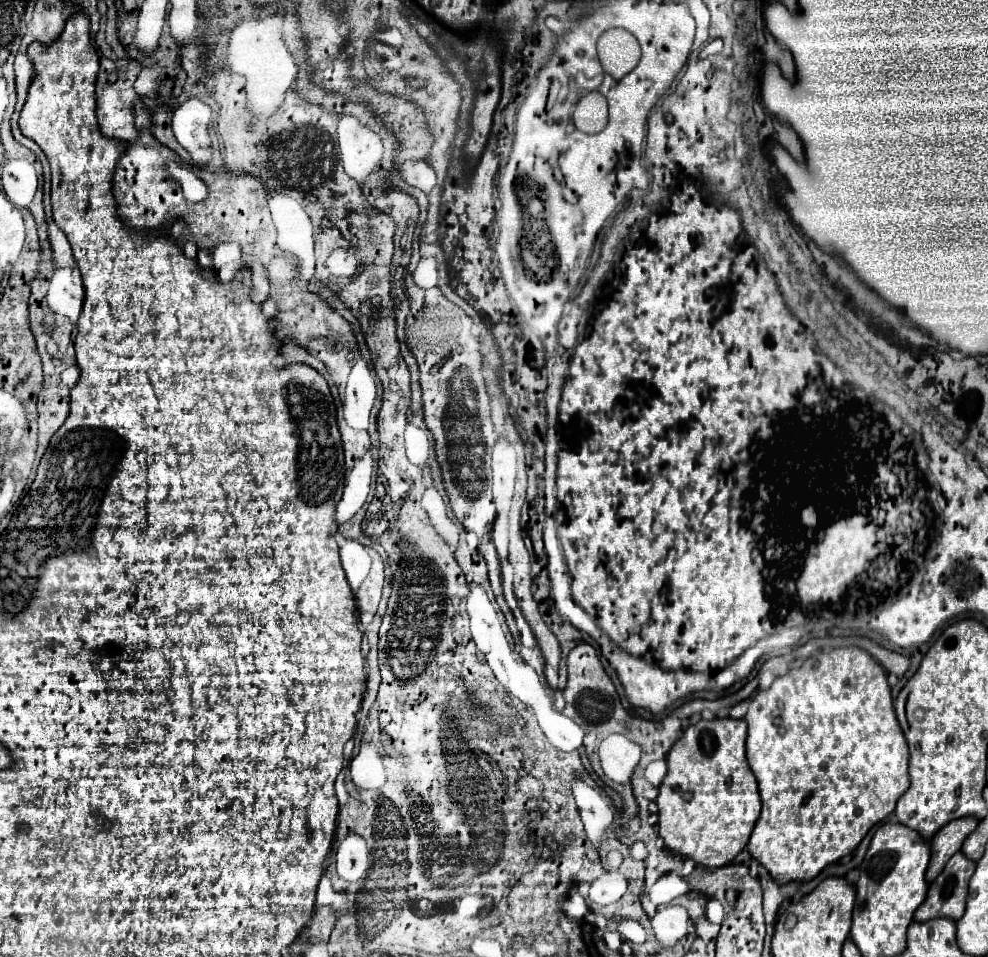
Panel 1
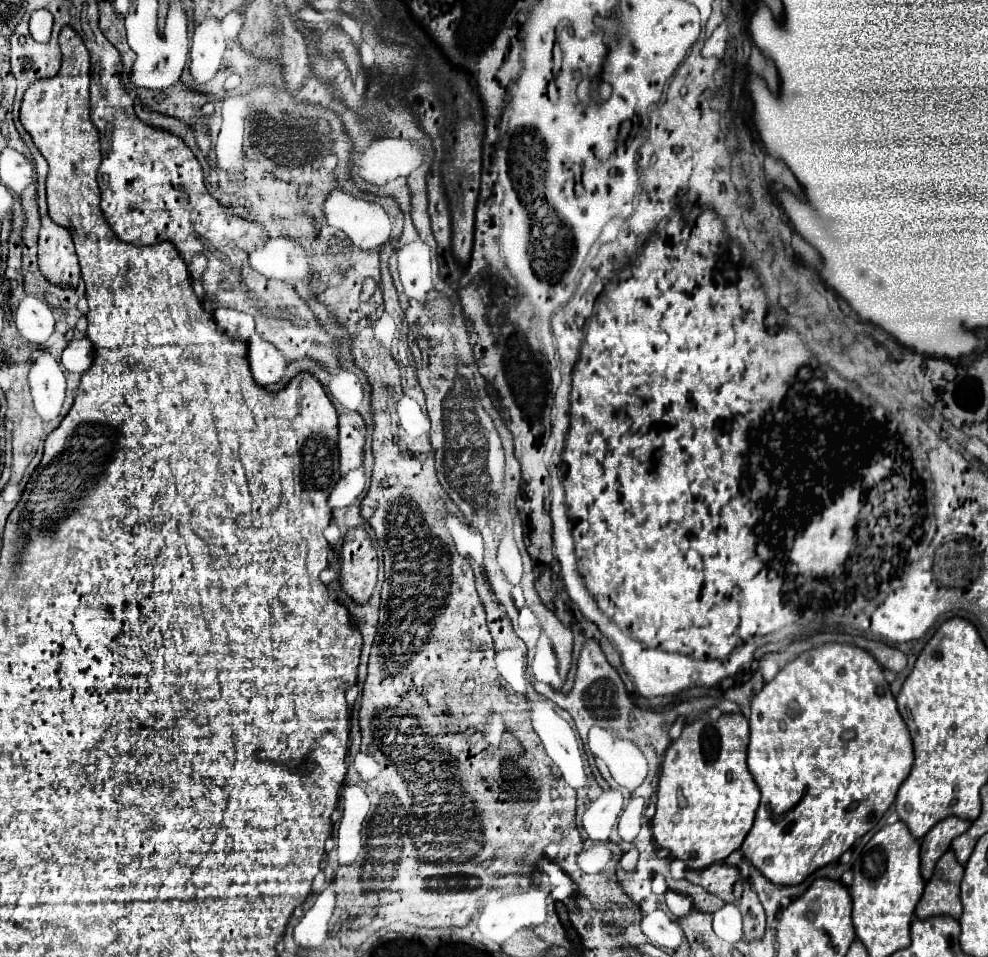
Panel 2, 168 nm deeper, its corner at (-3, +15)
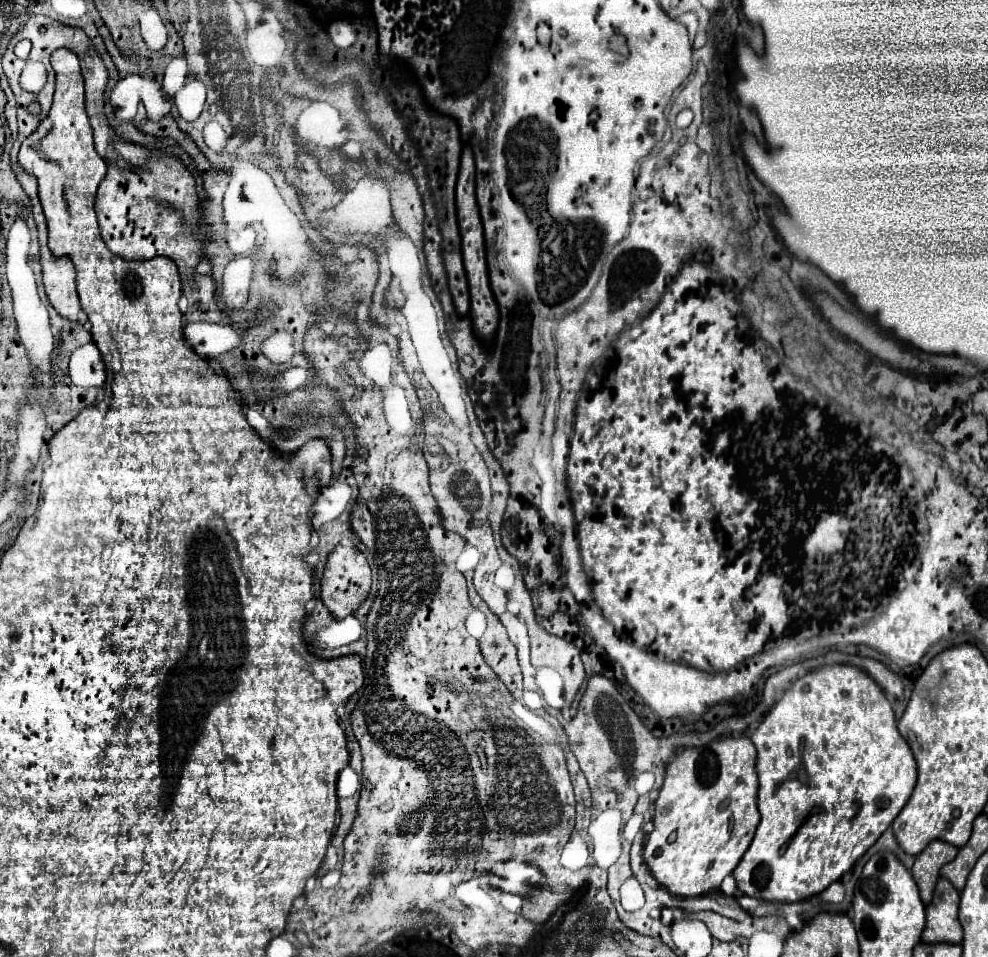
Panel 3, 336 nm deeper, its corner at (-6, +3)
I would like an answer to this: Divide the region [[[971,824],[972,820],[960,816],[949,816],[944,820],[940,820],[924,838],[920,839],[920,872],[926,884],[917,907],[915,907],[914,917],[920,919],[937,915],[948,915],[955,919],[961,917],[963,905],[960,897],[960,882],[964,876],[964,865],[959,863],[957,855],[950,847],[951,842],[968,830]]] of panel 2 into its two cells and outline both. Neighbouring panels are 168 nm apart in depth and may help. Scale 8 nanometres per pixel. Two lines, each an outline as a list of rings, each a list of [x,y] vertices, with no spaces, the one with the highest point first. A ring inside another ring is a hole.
[[[949,816],[940,820],[933,828],[920,839],[921,864],[920,872],[925,881],[931,879],[935,865],[939,858],[950,850],[951,842],[971,827],[972,820],[960,816]]]
[[[947,850],[935,865],[931,879],[925,889],[914,917],[920,919],[937,915],[961,917],[963,905],[960,897],[960,882],[964,876],[964,865],[959,863],[953,850]]]

